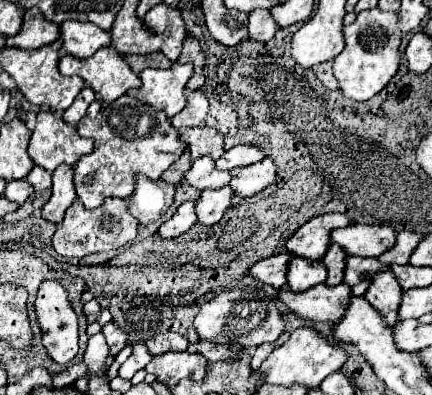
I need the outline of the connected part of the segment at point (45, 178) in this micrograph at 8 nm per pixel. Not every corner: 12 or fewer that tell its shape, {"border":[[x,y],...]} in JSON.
{"border":[[43,167],[31,169],[25,179],[35,191],[51,187],[51,173]]}

